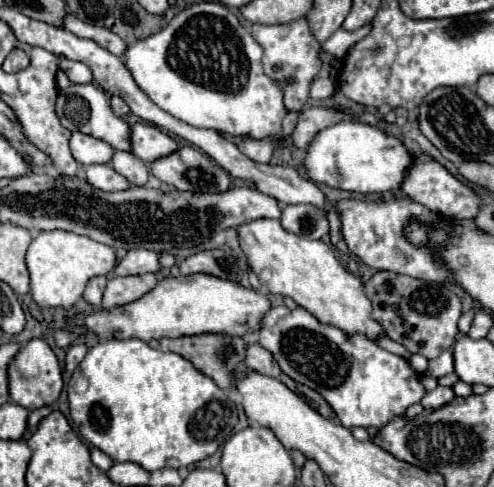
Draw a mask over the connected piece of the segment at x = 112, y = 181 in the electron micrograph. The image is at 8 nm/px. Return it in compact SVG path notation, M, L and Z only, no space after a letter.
M109 163L105 165L89 165L87 167L87 181L89 185L101 189L101 191L121 191L129 187L129 181L119 175Z

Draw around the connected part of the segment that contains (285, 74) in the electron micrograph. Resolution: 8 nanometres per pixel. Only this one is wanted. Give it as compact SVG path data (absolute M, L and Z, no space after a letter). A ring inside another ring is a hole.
M305 19L287 23L287 25L253 25L253 39L263 47L263 69L265 75L283 85L283 103L287 111L301 109L309 99L309 87L317 73L323 67L321 61L321 43L313 39L309 25ZM273 65L281 65L281 71L275 73Z

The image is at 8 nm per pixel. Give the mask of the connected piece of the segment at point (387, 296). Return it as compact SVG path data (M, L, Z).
M379 271L365 283L365 293L373 301L373 317L383 323L387 337L405 345L411 353L419 353L419 355L425 355L427 359L433 359L441 351L453 347L459 333L457 321L461 317L461 299L451 289L449 283L429 283L409 275L397 275L393 271Z

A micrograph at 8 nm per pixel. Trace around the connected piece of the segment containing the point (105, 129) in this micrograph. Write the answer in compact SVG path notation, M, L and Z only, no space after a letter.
M85 83L85 85L71 85L63 91L59 91L57 97L57 117L61 119L61 125L69 131L81 131L85 135L93 135L105 143L109 143L113 149L119 151L131 151L131 143L129 143L129 131L131 127L127 125L125 119L117 117L111 107L109 107L109 97L107 93L93 85L93 83Z

